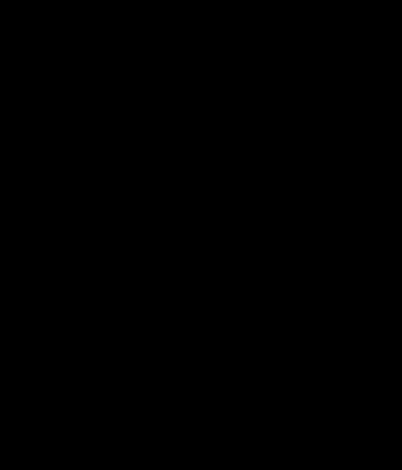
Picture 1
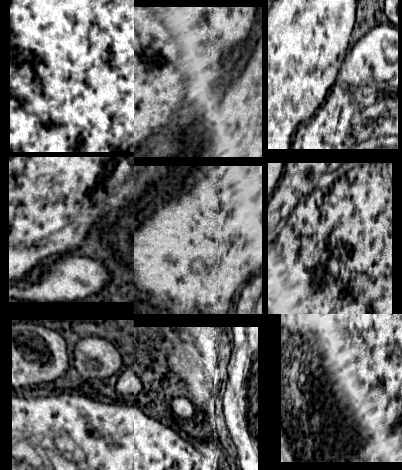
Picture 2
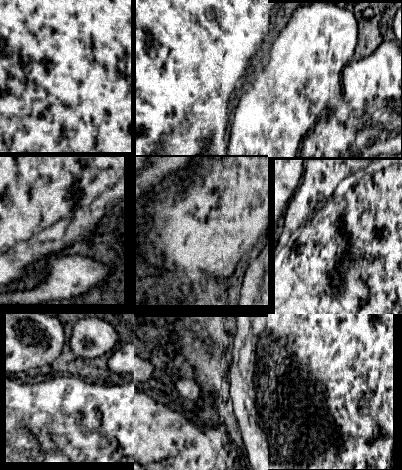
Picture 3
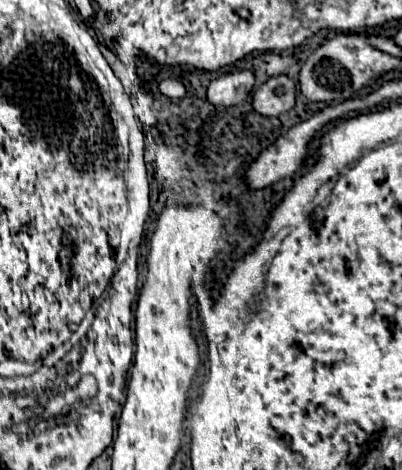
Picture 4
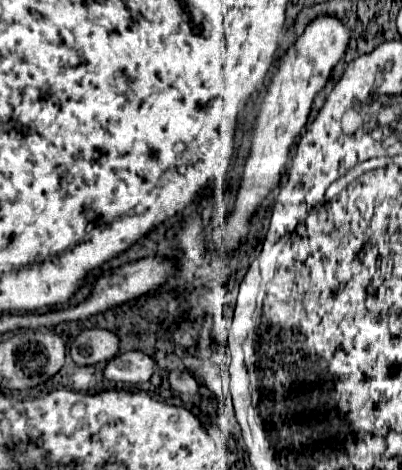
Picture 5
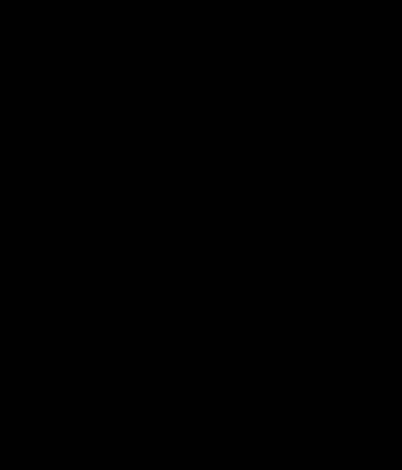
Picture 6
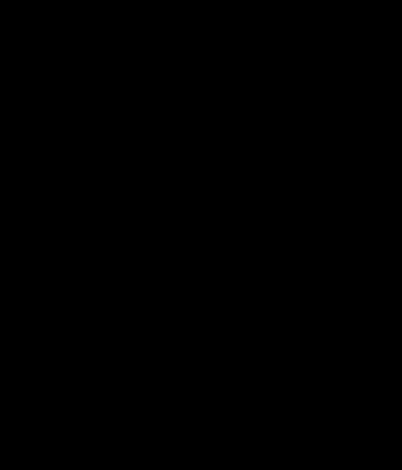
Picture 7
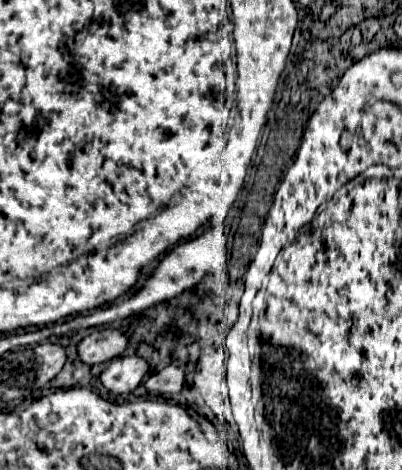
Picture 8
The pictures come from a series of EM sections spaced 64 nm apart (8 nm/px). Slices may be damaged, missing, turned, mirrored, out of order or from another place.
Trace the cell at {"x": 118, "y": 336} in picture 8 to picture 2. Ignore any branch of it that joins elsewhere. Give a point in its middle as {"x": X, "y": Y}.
{"x": 96, "y": 359}

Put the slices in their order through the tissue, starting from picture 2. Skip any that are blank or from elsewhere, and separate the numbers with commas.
2, 3, 4, 5, 8

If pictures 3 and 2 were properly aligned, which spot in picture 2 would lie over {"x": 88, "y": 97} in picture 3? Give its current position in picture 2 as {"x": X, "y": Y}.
{"x": 104, "y": 104}

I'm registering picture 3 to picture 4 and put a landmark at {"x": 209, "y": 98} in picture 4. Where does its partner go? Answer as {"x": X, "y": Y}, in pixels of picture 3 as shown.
{"x": 153, "y": 368}

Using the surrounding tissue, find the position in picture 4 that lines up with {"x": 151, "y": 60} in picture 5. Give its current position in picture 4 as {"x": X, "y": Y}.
{"x": 300, "y": 388}

